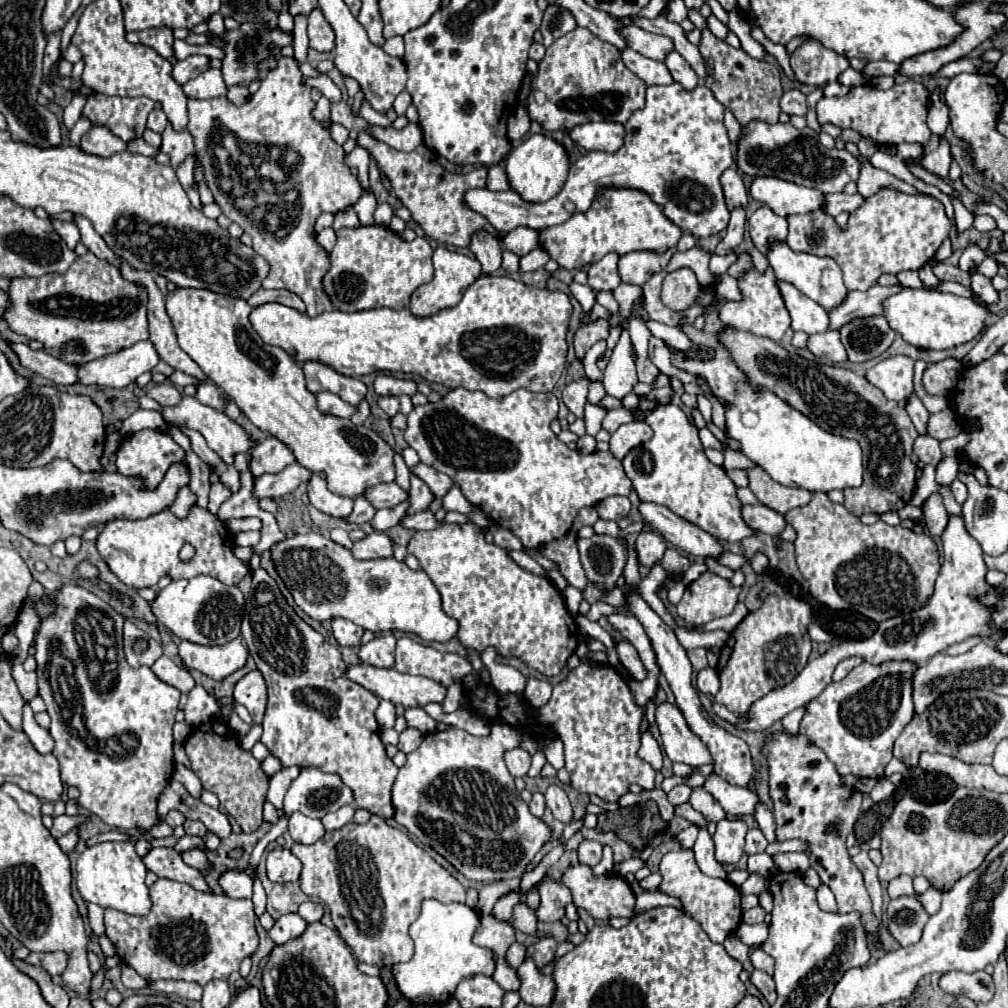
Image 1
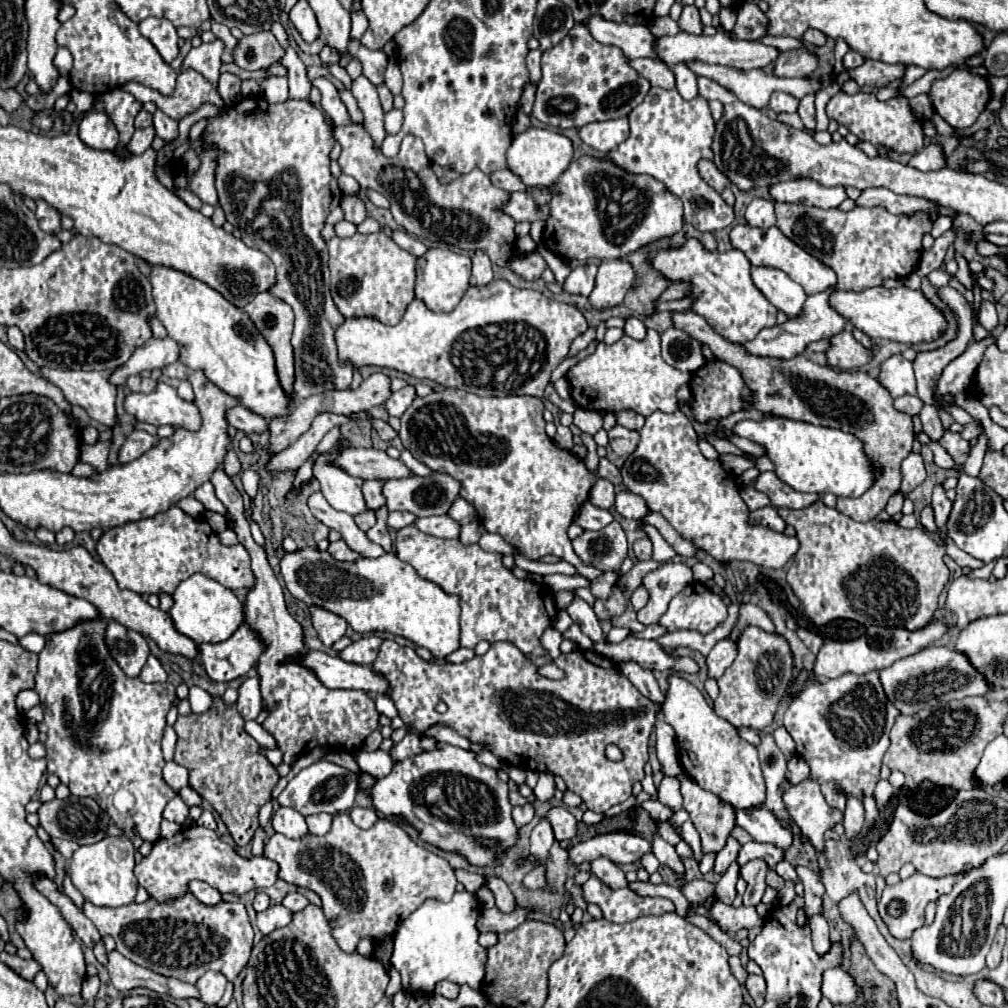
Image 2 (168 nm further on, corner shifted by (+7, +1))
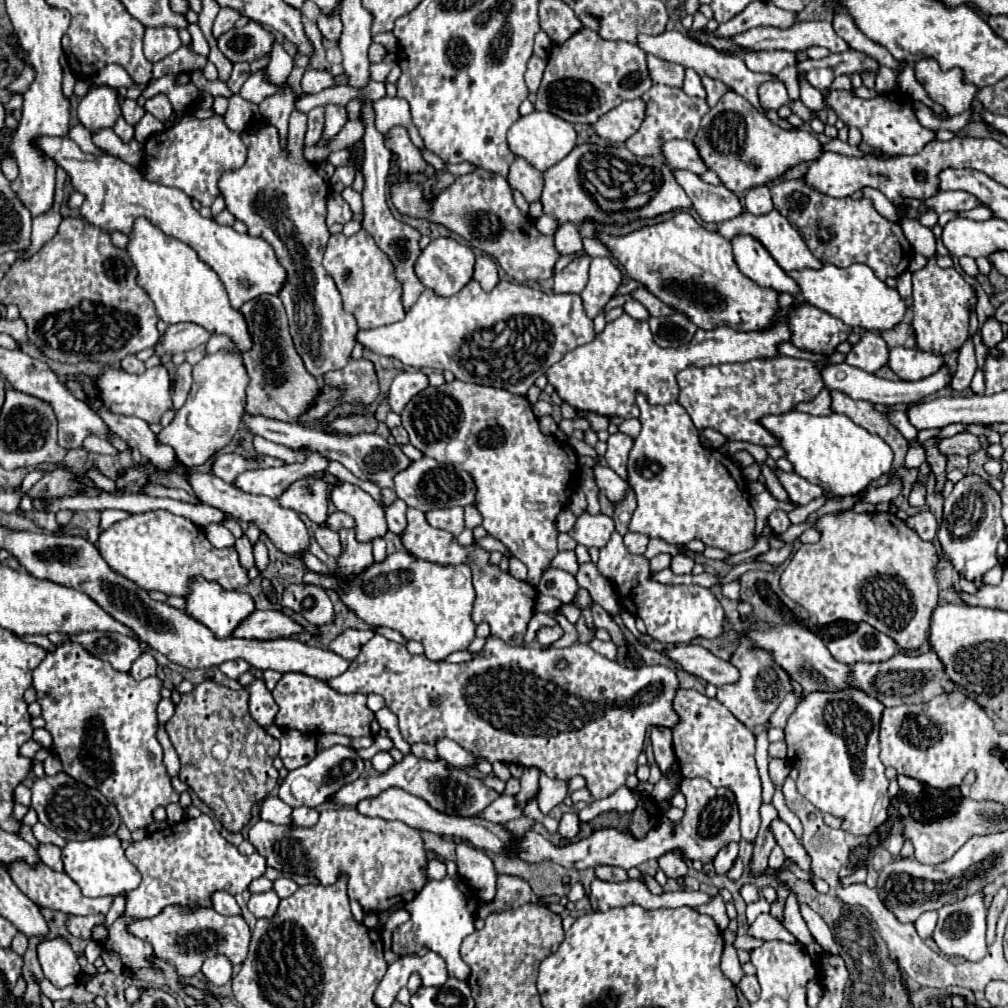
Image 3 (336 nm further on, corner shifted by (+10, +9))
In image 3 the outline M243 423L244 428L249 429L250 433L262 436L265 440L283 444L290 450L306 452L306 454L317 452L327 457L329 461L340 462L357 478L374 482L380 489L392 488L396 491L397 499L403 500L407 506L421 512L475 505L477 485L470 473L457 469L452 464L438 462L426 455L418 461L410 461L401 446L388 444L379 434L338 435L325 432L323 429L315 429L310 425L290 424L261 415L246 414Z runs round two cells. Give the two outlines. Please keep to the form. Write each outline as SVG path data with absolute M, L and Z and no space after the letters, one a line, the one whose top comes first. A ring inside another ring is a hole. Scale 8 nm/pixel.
M244 415L244 428L249 429L253 435L262 436L265 440L270 440L276 444L283 444L290 450L306 452L306 454L317 452L321 456L327 457L329 461L340 462L354 476L361 480L368 480L382 488L394 489L394 477L402 470L411 466L412 461L402 451L401 446L388 444L385 438L376 433L362 433L357 436L338 435L325 432L323 429L315 429L310 425L301 426L273 420L265 416Z
M426 455L418 461L412 461L411 466L394 477L393 490L396 491L397 499L425 513L442 508L475 505L477 496L477 485L470 473L457 469L452 464L438 462Z

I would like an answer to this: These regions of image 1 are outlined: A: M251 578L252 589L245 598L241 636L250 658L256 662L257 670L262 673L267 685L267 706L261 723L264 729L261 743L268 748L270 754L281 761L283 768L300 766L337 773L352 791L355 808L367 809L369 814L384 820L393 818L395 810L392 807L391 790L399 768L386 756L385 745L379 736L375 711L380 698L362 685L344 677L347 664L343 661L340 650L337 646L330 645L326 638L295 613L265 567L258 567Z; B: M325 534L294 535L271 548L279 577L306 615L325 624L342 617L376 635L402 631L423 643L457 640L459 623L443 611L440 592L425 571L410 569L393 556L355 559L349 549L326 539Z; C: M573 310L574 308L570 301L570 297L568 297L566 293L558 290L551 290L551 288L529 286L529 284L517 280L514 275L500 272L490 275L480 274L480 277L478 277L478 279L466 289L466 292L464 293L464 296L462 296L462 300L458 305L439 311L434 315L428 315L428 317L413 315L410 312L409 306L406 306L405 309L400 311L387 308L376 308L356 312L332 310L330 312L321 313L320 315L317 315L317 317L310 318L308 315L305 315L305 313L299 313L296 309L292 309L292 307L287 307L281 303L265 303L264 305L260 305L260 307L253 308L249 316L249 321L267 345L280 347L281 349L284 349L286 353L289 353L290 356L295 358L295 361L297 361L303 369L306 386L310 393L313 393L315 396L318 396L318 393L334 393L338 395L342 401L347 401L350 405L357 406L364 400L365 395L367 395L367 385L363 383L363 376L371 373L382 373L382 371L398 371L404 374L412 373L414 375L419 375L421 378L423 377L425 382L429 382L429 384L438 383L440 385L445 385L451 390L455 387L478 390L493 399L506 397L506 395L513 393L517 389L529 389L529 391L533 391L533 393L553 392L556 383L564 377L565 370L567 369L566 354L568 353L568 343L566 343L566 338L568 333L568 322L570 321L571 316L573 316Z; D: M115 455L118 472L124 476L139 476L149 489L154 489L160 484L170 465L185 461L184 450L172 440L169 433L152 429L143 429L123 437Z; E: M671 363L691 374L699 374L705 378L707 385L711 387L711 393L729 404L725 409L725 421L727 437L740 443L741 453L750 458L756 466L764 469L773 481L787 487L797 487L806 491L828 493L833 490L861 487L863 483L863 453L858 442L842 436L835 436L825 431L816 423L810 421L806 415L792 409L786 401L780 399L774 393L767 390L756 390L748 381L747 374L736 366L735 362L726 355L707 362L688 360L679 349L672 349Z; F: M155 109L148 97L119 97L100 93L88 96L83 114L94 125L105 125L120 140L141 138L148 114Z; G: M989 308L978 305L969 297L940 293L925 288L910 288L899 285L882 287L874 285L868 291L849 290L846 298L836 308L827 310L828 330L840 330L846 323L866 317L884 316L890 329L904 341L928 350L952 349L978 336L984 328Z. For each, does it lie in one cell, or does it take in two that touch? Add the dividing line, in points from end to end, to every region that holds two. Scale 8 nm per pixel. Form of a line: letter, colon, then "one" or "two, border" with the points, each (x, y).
A: one
B: one
C: two, border (300, 365), (305, 360), (320, 360), (338, 372), (361, 379)
D: one
E: one
F: one
G: two, border (902, 286), (897, 292), (889, 295), (882, 302), (882, 315)

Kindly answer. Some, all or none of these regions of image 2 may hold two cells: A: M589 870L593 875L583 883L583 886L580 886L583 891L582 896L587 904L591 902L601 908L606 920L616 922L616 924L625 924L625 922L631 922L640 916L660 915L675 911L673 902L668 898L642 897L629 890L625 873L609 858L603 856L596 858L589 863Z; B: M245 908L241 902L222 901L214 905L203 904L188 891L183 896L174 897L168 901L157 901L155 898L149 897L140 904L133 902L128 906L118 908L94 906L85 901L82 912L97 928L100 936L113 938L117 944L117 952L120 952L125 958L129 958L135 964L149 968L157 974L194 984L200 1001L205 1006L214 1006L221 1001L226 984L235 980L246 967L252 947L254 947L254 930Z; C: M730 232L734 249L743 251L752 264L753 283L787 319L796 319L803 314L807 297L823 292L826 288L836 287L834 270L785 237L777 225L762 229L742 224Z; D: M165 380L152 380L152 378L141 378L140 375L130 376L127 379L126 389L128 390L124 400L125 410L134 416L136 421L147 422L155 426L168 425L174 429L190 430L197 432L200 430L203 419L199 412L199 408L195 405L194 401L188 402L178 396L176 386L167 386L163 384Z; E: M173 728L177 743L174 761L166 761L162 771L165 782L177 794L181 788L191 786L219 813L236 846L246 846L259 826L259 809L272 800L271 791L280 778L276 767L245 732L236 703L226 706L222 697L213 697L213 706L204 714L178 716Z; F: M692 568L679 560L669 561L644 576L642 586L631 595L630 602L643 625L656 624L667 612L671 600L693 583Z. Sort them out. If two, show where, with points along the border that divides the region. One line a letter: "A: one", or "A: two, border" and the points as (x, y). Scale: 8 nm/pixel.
A: two, border (593, 875), (596, 875), (614, 889), (627, 887)
B: two, border (228, 982), (218, 971), (208, 970), (195, 984)
C: two, border (752, 266), (768, 266), (781, 269), (802, 288), (807, 296)
D: two, border (158, 382), (155, 390), (149, 393), (128, 392)
E: two, border (174, 761), (179, 763), (188, 772), (188, 784)
F: two, border (642, 586), (648, 593), (648, 599), (644, 606), (637, 611)

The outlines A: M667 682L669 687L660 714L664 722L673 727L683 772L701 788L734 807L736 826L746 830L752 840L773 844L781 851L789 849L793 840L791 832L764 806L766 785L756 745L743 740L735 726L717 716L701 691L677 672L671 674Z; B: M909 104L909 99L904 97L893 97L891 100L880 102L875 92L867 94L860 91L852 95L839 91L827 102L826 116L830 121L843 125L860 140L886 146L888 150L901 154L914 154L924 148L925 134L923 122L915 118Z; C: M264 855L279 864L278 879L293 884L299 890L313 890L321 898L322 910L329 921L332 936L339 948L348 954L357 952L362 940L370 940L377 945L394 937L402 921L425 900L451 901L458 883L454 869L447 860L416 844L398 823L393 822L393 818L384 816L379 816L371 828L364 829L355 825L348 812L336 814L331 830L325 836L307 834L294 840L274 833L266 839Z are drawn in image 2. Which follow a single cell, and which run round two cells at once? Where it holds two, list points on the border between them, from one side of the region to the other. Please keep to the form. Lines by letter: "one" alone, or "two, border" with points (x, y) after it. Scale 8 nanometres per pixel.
A: two, border (763, 805), (758, 804), (744, 808), (734, 808)
B: one
C: one

